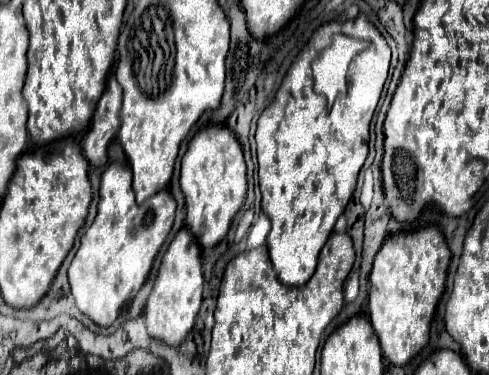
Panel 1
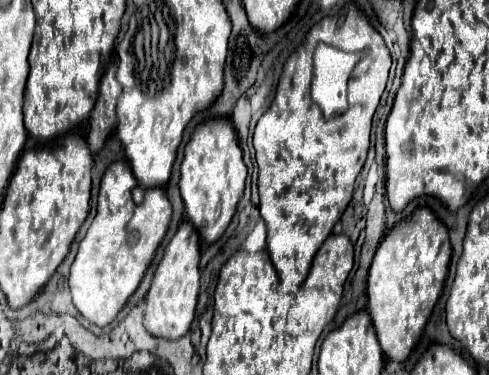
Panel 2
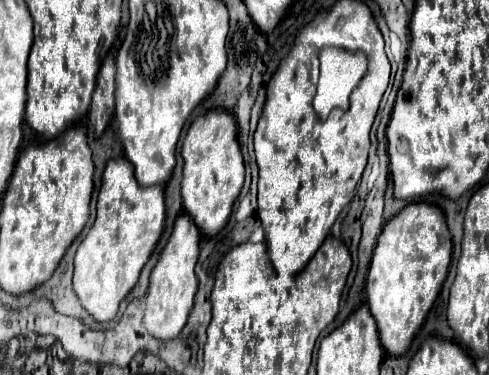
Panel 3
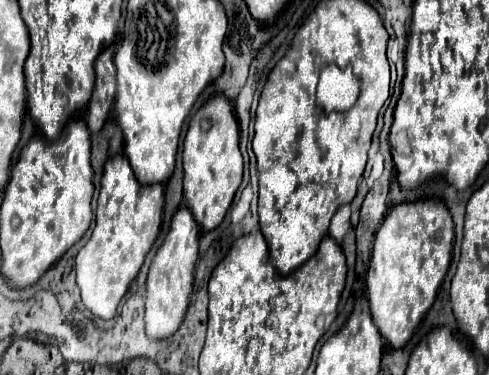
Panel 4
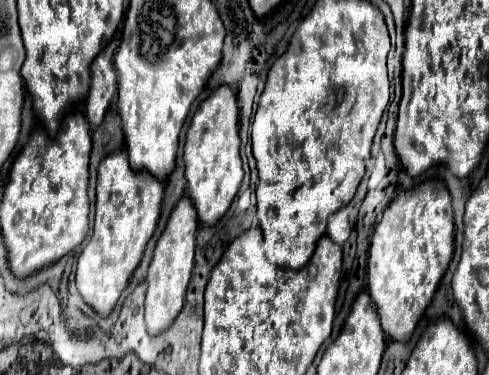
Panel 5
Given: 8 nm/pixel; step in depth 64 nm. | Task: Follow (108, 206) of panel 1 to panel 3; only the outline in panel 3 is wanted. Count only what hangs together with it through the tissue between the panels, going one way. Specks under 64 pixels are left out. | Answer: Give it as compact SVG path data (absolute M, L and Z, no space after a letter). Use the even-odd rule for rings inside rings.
M126 158L110 160L102 176L96 220L78 246L72 274L72 288L94 322L110 322L116 316L120 302L136 286L144 264L158 244L164 222L164 188L140 188L140 184L136 184L132 164L128 164Z

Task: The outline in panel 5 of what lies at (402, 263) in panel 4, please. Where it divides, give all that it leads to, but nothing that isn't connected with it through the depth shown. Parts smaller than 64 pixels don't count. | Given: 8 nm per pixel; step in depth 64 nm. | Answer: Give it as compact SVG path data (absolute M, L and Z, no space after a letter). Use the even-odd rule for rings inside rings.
M424 182L414 190L398 192L396 200L384 210L368 250L368 294L380 316L382 330L390 340L406 342L426 306L430 304L454 252L454 216L450 206L450 194L442 182Z

